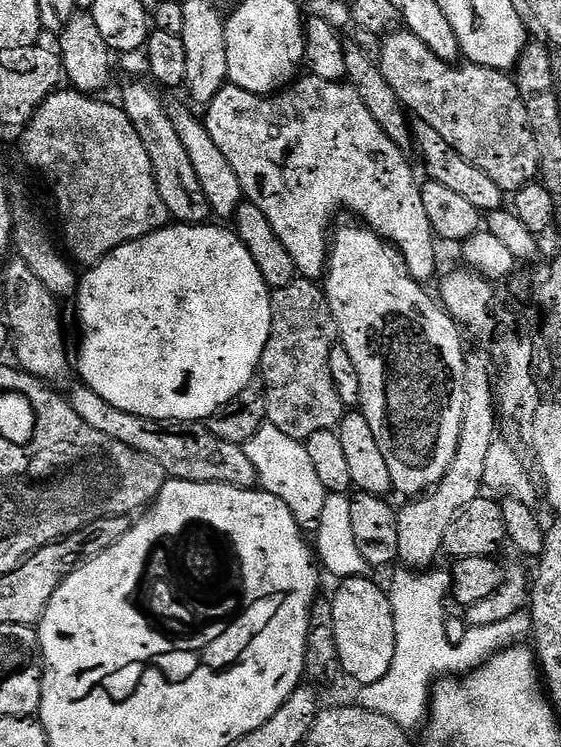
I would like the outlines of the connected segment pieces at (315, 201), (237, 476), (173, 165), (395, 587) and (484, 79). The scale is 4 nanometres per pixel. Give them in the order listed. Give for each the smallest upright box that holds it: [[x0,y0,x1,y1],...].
[[202,74,438,282],[66,382,257,489],[118,80,212,224],[358,569,529,730],[378,30,540,194]]

